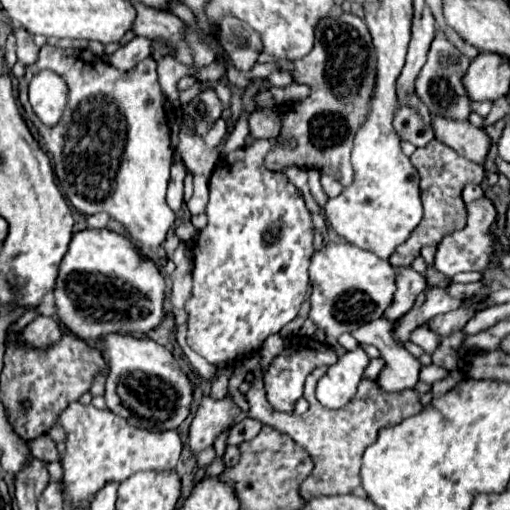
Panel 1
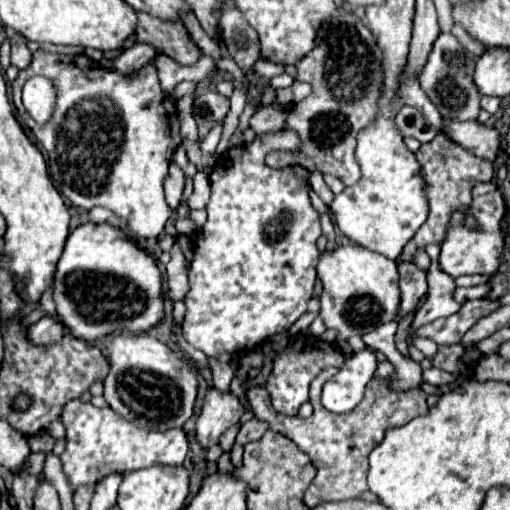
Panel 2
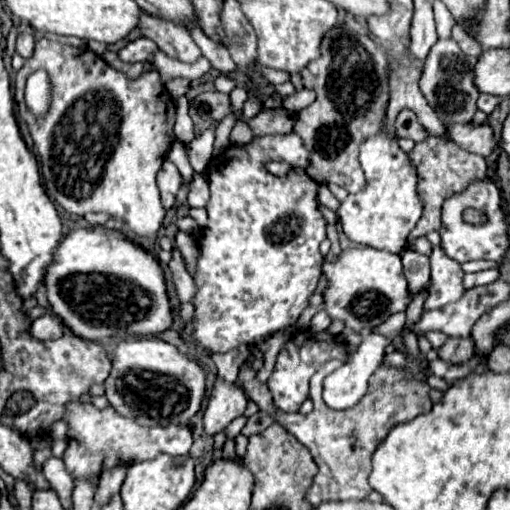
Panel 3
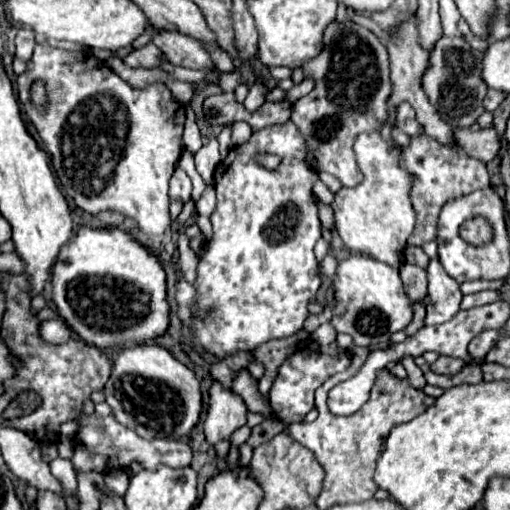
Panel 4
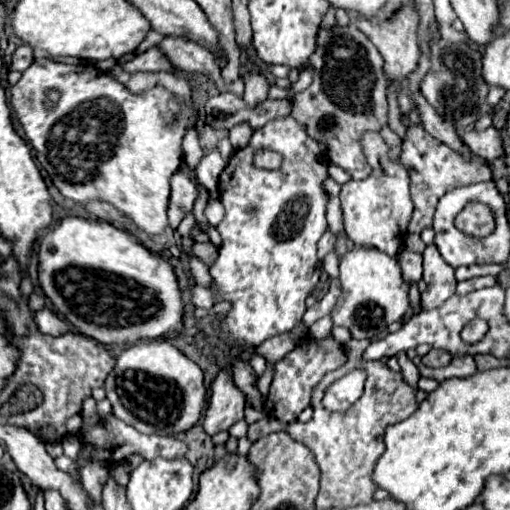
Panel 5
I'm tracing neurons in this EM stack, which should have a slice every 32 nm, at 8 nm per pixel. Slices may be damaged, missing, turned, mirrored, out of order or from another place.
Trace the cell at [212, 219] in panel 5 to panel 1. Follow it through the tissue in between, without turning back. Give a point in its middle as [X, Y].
[200, 199]

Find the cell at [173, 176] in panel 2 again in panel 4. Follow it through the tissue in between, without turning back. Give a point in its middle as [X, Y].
[182, 188]

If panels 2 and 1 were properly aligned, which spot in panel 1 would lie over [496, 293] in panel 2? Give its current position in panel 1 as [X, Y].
[495, 288]

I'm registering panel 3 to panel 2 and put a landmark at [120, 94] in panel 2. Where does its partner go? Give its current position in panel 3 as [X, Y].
[119, 90]

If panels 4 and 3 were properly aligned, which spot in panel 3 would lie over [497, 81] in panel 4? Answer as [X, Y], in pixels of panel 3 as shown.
[492, 83]

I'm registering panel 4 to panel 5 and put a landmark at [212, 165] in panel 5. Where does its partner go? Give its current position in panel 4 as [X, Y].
[210, 157]

